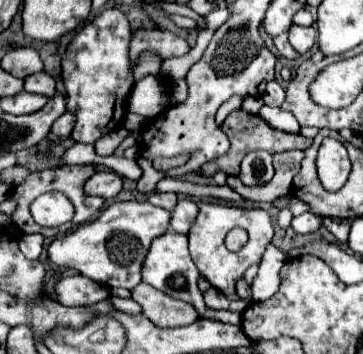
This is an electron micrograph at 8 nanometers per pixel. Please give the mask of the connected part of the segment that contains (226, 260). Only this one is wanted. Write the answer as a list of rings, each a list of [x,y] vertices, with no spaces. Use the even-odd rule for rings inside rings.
[[[202,202],[198,218],[196,218],[194,226],[188,232],[190,254],[192,254],[192,260],[198,266],[200,274],[212,284],[212,288],[220,290],[226,296],[232,296],[236,292],[236,282],[244,276],[244,272],[250,266],[260,264],[262,252],[264,252],[266,244],[272,240],[272,234],[274,234],[274,226],[272,226],[272,220],[270,220],[266,210],[260,210],[260,208],[252,210],[252,208],[236,208],[236,206],[218,206],[218,204]],[[236,226],[244,228],[248,232],[250,240],[248,240],[248,244],[242,250],[230,252],[224,246],[224,236],[232,228],[236,228]]]

